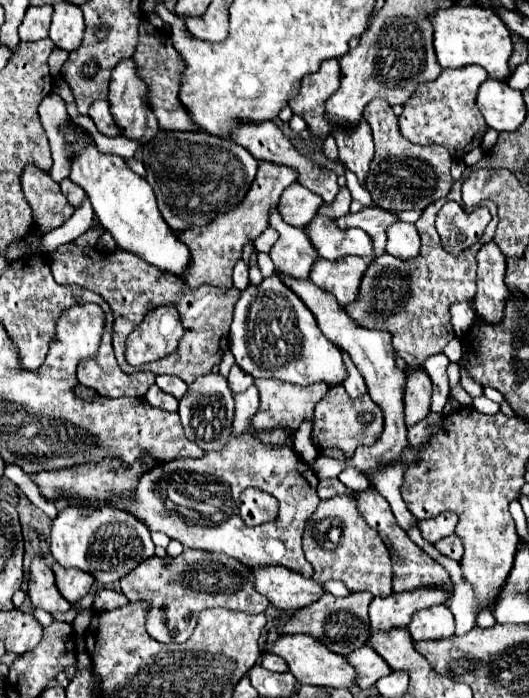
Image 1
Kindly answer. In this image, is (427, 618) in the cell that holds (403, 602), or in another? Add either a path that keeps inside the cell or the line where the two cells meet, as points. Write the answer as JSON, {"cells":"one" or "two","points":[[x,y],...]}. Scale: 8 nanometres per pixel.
{"cells":"two","points":[[406,628],[416,611],[447,603]]}

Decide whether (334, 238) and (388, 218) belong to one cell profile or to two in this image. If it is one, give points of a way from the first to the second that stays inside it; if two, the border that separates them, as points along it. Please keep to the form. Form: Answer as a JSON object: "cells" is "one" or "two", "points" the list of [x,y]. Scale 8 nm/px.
{"cells":"two","points":[[337,220],[337,226],[341,230],[358,228],[364,230],[365,234],[369,235],[369,238],[372,240],[373,257]]}

